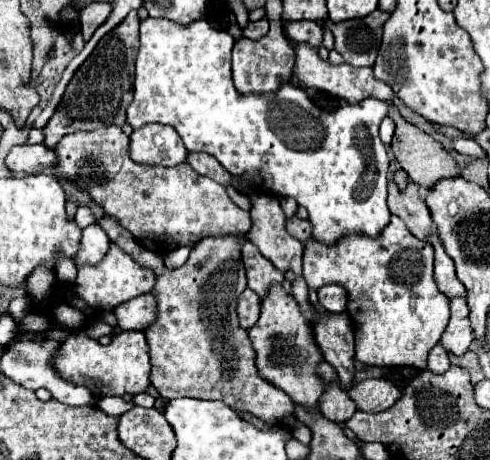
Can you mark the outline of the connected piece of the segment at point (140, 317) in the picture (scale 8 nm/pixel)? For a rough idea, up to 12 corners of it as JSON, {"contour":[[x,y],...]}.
{"contour":[[150,293],[118,305],[120,329],[144,331],[156,319]]}

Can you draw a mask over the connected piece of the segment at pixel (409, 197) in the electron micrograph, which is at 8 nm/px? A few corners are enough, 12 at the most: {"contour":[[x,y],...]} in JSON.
{"contour":[[388,183],[388,209],[410,233],[428,241],[434,221],[420,197],[420,187],[408,183],[400,193]]}

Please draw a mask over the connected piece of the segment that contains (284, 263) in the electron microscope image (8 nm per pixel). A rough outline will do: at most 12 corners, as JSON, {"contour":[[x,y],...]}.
{"contour":[[250,195],[246,235],[283,274],[302,271],[304,245],[286,231],[280,201]]}

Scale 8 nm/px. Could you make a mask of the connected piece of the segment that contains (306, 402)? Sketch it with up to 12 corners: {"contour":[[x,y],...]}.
{"contour":[[282,285],[248,329],[262,379],[318,409],[322,353]]}

